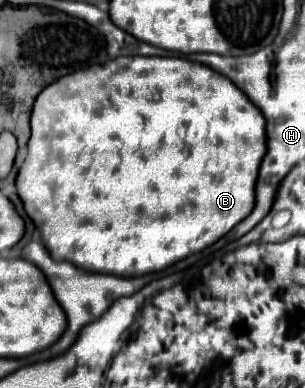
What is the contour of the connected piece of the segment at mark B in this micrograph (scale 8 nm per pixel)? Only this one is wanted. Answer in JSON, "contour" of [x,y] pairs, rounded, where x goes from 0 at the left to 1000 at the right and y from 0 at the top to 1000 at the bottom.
{"contour":[[[410,144],[331,170],[233,186],[174,216],[148,222],[115,258],[102,294],[102,356],[89,371],[89,407],[62,433],[56,495],[82,526],[82,546],[141,603],[141,624],[180,670],[220,670],[285,701],[364,701],[377,711],[469,711],[521,701],[613,660],[666,649],[718,613],[731,613],[810,546],[836,531],[836,482],[849,423],[875,397],[875,309],[862,289],[816,258],[797,232],[744,196],[698,175],[600,149],[475,149]]]}

